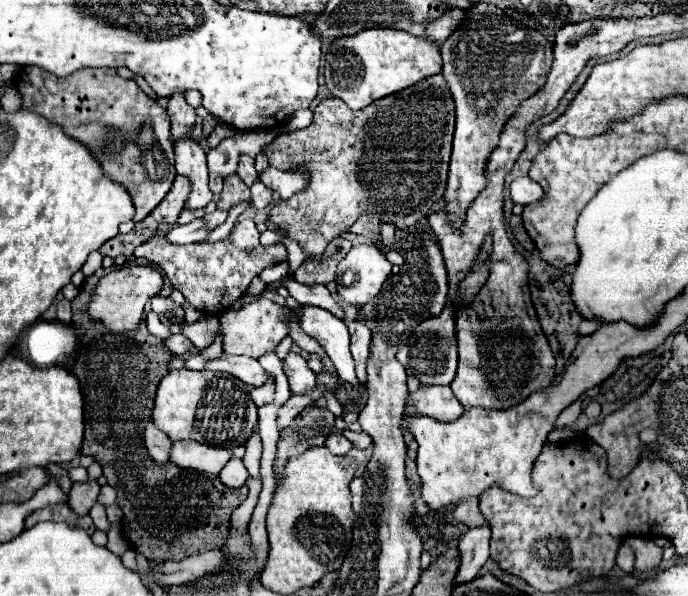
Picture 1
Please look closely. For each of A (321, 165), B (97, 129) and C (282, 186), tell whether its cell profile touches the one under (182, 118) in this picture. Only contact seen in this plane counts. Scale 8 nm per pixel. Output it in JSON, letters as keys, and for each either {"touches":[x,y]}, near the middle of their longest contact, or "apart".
{"A":"apart","B":{"touches":[169,126]},"C":"apart"}

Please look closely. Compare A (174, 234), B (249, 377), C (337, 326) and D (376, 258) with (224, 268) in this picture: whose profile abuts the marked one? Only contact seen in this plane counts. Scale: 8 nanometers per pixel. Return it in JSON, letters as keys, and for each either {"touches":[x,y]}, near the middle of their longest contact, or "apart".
{"A":{"touches":[179,244]},"B":"apart","C":"apart","D":"apart"}

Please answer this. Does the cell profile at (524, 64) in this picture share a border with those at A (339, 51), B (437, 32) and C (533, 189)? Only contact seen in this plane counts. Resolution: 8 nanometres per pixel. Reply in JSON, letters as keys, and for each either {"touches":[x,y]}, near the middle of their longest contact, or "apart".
{"A":{"touches":[441,59]},"B":{"touches":[455,29]},"C":"apart"}

